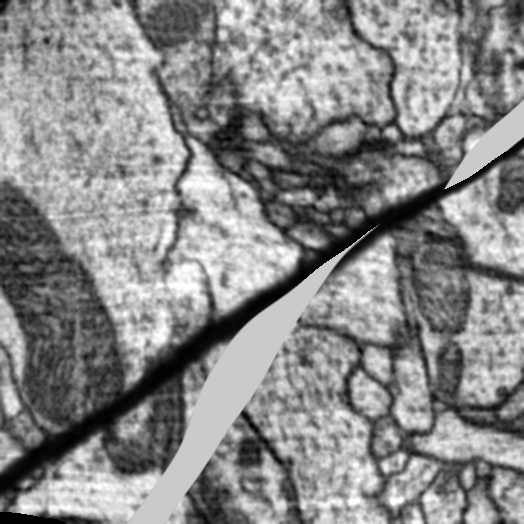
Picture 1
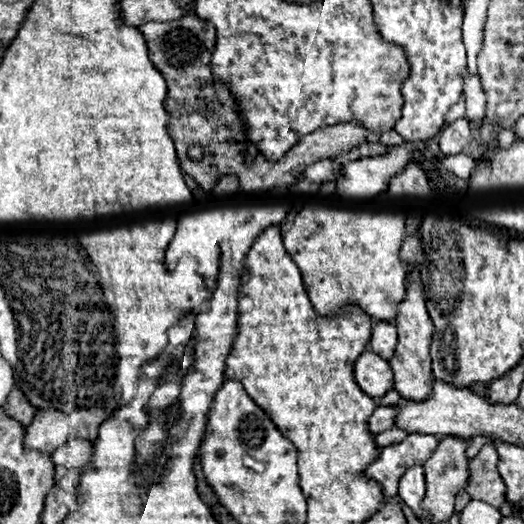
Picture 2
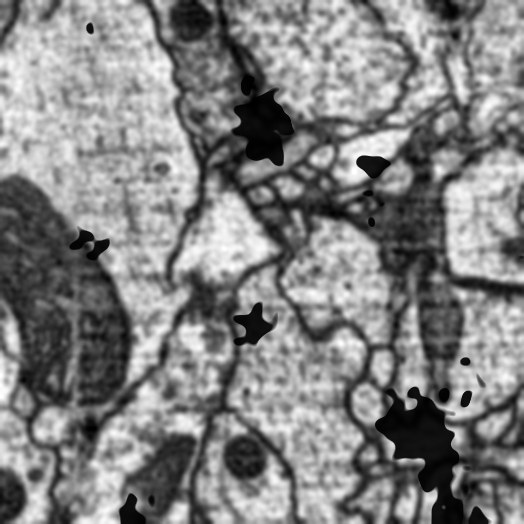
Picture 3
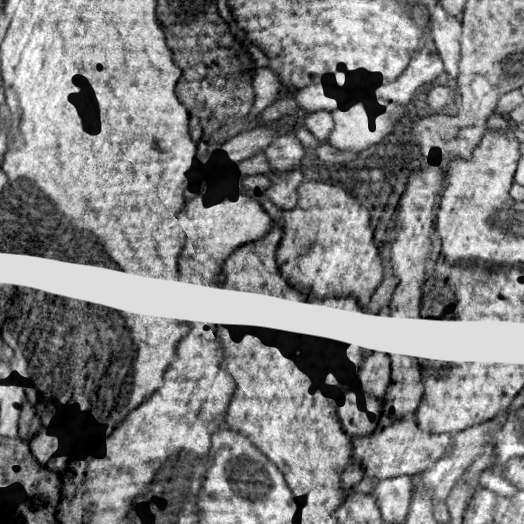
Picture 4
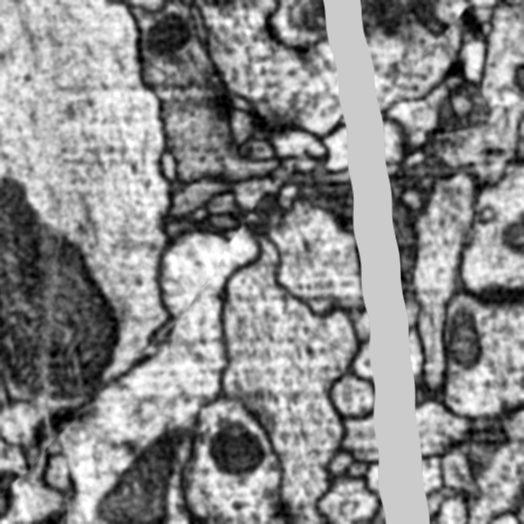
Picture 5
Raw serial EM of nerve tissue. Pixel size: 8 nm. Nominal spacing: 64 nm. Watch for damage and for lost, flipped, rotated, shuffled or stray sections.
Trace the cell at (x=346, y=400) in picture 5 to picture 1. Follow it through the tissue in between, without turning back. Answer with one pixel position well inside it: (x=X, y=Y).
(x=369, y=398)

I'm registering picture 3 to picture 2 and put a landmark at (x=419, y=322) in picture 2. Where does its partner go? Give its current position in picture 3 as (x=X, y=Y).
(x=415, y=354)

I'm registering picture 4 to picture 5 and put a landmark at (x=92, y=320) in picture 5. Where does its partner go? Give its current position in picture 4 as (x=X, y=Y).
(x=120, y=338)

